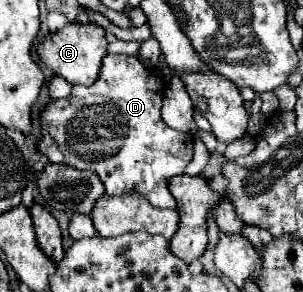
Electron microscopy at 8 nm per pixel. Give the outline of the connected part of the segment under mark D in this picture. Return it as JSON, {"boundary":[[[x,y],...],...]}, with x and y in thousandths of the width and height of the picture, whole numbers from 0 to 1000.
{"boundary":[[[356,185],[337,212],[337,247],[304,295],[244,295],[231,329],[178,342],[139,377],[139,479],[125,507],[165,555],[218,562],[257,582],[310,582],[350,630],[363,671],[403,671],[416,658],[455,658],[515,712],[581,712],[581,685],[554,651],[554,616],[601,596],[634,548],[640,479],[624,459],[601,459],[548,432],[528,397],[541,267],[515,240],[488,240],[449,192]]]}

